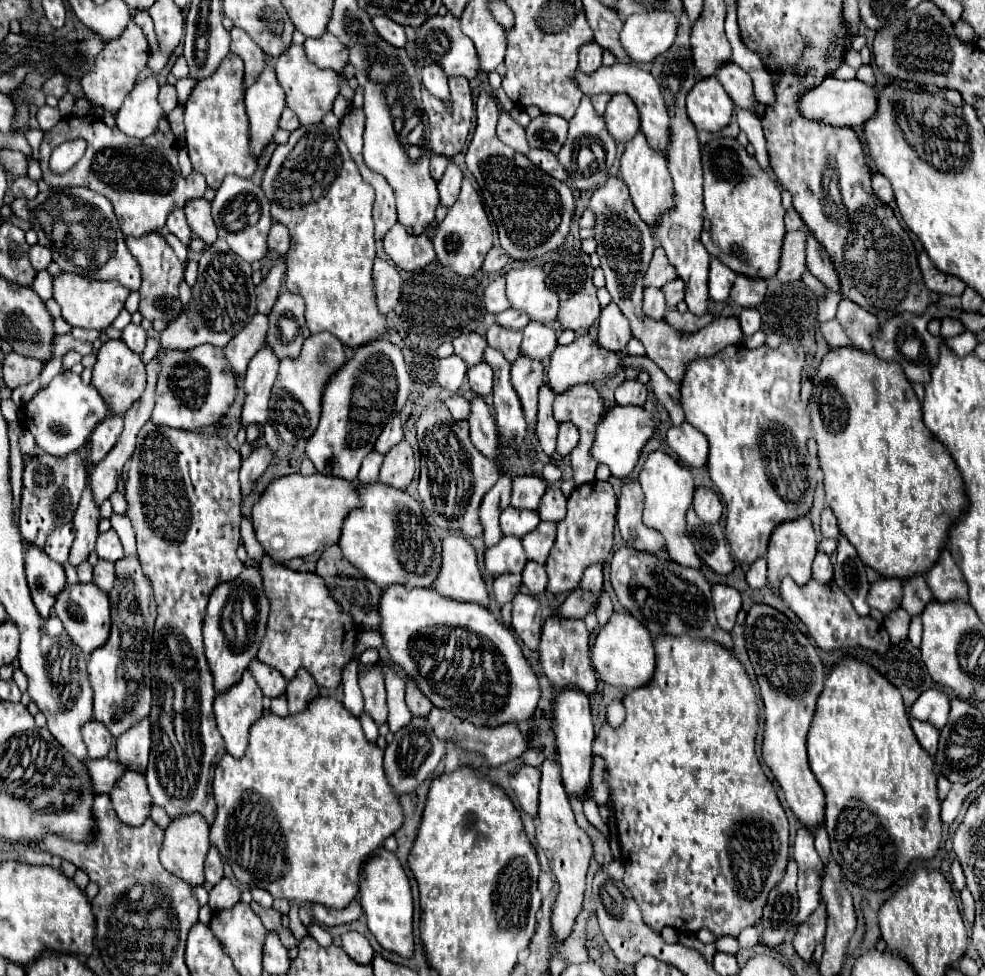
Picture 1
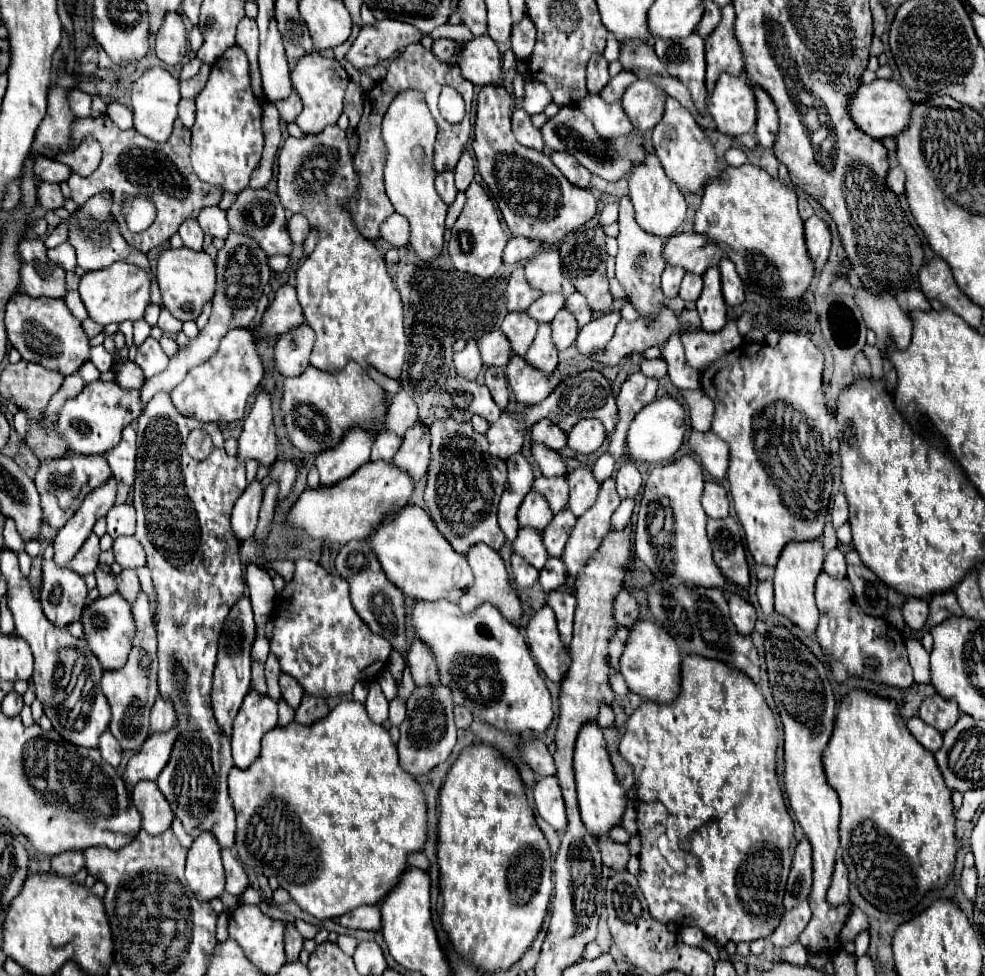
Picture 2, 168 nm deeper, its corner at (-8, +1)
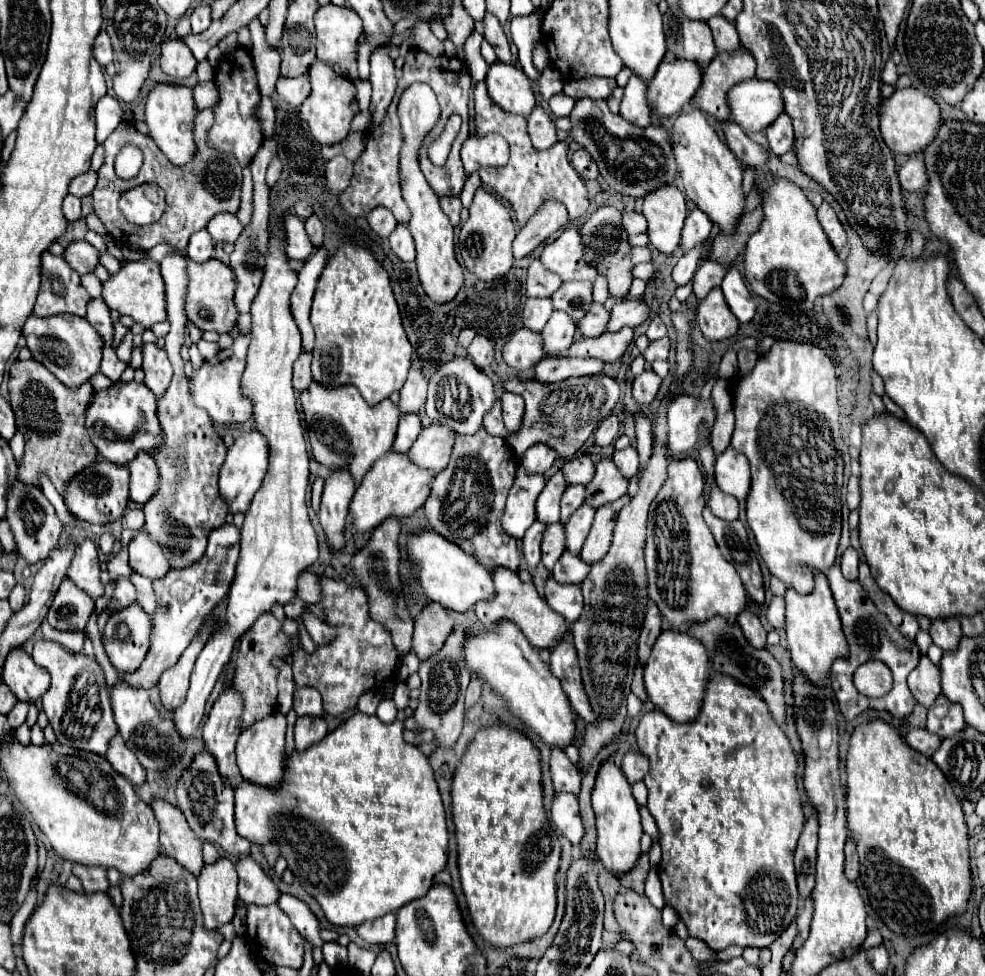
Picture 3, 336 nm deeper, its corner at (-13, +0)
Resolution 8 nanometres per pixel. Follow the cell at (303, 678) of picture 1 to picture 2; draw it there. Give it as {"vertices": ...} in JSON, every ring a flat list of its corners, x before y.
{"vertices":[[304,693,302,703,300,703,300,707,296,709,296,717,294,717,294,719,296,719,298,723,314,723,314,721,326,717,328,711,330,711,330,709,328,709,328,705,326,705,326,699]]}

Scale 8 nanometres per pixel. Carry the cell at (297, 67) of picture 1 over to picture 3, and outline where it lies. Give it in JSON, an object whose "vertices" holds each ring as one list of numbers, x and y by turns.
{"vertices":[[315,62,309,70,309,82,311,82,311,94,309,98,301,104,301,118,307,122,313,138,325,146,335,146,343,142,349,132,351,132,351,122,355,118,351,110,351,102,355,100,357,88,351,80,345,80,333,72,331,66,325,62]]}

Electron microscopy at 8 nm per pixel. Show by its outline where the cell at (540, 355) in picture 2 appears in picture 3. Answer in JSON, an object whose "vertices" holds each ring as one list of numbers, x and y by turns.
{"vertices":[[553,310,549,322,543,328,543,340,547,352,565,352,575,340,575,322,561,310]]}

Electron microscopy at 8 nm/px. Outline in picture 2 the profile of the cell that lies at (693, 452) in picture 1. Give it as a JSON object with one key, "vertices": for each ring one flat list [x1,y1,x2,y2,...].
{"vertices":[[692,429,688,445,714,479,724,479,728,469,728,445,720,437,712,431,702,433]]}

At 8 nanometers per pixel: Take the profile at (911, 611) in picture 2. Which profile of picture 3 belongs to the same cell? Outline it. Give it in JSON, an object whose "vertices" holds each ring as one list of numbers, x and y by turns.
{"vertices":[[959,618,933,620,929,634,931,634,933,644,937,644,945,652,955,652,957,646,959,646,959,642,961,642,961,638,963,638]]}

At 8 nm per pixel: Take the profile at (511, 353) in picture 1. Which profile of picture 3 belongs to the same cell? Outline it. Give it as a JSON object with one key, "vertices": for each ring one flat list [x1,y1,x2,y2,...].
{"vertices":[[529,298,523,312,523,326,541,332,553,312,551,298]]}

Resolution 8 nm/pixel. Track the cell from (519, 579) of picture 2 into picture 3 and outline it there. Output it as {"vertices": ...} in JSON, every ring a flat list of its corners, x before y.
{"vertices":[[535,520,533,526,523,536,523,554,525,554,525,560,529,566,537,566,541,560,541,540,543,540,545,528,547,528,547,524]]}

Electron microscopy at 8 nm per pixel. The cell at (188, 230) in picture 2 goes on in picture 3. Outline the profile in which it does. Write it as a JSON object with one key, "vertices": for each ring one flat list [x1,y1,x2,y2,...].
{"vertices":[[199,230,189,238,189,246,187,246,187,254,193,262,207,262,209,258,213,258,213,238,209,236,207,230]]}

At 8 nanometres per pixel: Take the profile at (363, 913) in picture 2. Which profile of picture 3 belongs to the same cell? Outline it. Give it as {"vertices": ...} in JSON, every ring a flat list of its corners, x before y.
{"vertices":[[385,914,375,922,365,922,357,928,357,932,369,944,389,944,395,940,395,922,395,914]]}

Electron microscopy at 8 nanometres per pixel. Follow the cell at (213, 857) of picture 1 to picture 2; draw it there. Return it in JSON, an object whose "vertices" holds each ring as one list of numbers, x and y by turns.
{"vertices":[[222,849,222,859,224,859,224,869,226,869,226,891,238,897,248,885,248,875,230,849]]}

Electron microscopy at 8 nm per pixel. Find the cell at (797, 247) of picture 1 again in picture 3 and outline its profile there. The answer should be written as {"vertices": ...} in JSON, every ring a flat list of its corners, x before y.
{"vertices":[[823,202,823,204,817,208,817,216,819,216,819,222,821,222,821,226,823,226,827,238,831,240,831,244,833,244,835,250,839,252,839,250,845,246,845,242,847,242,847,234,845,234,845,230,843,230,843,226,841,226,841,222,839,222,835,210,833,210,827,202]]}

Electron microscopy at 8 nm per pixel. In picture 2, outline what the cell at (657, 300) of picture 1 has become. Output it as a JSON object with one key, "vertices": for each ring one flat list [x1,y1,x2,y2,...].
{"vertices":[[666,267,664,273,662,273,662,283,660,283,660,289,662,289,662,295,666,295,668,299,674,299,678,295,678,287,680,287,680,281,684,277,684,269,678,269,678,267]]}

